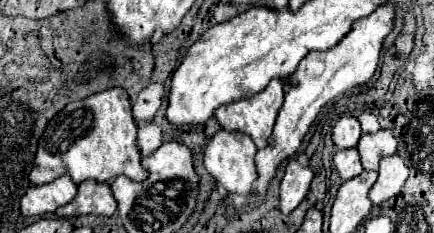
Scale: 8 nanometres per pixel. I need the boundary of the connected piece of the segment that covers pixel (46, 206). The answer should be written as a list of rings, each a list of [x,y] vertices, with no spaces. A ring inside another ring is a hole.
[[[60,176],[54,182],[30,186],[20,202],[22,216],[40,216],[50,214],[56,208],[68,204],[76,196],[78,186],[68,176]]]

